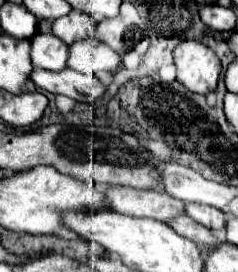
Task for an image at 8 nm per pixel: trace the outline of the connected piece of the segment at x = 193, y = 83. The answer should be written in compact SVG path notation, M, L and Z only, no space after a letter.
M183 40L173 50L173 60L177 66L177 82L181 82L189 92L209 94L217 88L221 62L205 44Z

